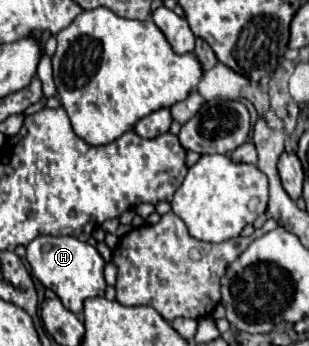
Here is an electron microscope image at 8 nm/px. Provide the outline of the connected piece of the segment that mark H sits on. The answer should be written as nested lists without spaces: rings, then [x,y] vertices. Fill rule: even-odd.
[[[38,236],[26,246],[26,260],[32,268],[32,274],[50,290],[58,294],[62,304],[74,312],[82,312],[82,304],[90,296],[104,296],[104,258],[88,242],[80,242],[74,236]]]

